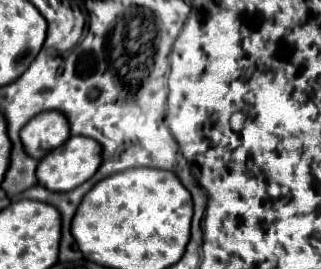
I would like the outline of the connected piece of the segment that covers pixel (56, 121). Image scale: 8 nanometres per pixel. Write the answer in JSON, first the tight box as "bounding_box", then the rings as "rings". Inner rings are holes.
{"bounding_box":[21,111,69,159],"rings":[[[45,111],[35,115],[23,129],[21,141],[27,153],[35,159],[43,159],[69,139],[69,121],[61,111]]]}

